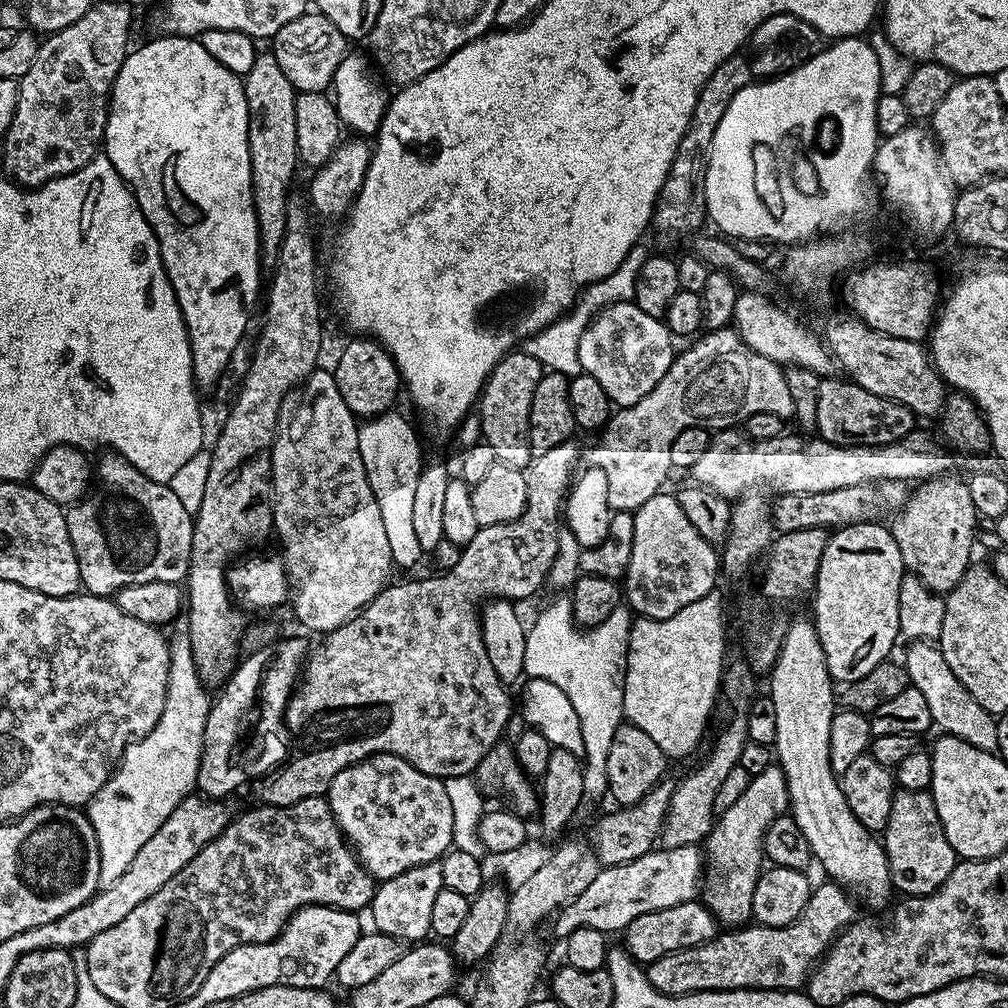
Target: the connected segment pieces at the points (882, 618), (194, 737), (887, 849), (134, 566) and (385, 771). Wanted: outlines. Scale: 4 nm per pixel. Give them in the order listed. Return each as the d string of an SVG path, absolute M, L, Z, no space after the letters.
M883 523L845 524L829 535L826 550L822 550L822 558L816 575L814 601L816 600L816 616L814 623L818 642L822 642L822 654L826 654L826 666L833 681L847 686L858 682L874 670L874 666L885 663L895 646L901 639L898 626L898 590L902 586L902 578L906 574L902 554L898 550L898 542L894 542L891 531Z
M180 630L176 637L171 637L168 640L168 649L170 650L170 674L166 690L166 706L162 710L162 718L158 718L158 726L154 726L150 734L146 734L140 740L133 740L128 745L112 777L105 782L102 790L98 790L95 798L88 801L86 805L88 820L94 826L94 834L98 838L100 883L104 886L118 882L118 878L126 874L126 866L134 862L134 854L142 850L150 834L154 834L154 830L158 830L158 826L162 826L162 822L170 818L170 810L174 810L174 806L178 806L196 788L200 751L204 741L204 727L210 707L209 689L200 679L198 670L194 666L194 654L187 631Z
M901 788L893 791L892 805L888 825L882 833L884 853L888 859L888 868L892 871L892 886L897 893L905 897L929 896L950 878L950 870L958 862L955 850L942 830L938 810L934 806L931 791L919 792Z
M108 454L104 464L95 465L94 480L100 483L100 489L89 491L84 499L71 505L66 512L66 526L70 534L70 542L74 546L74 554L78 558L78 570L80 571L80 583L83 591L90 596L107 596L115 597L119 588L126 586L134 586L142 582L174 582L180 584L188 575L188 567L190 566L190 546L192 545L192 521L194 519L190 508L184 505L184 500L178 493L168 484L160 484L156 480L146 478L146 474L142 474L142 470L138 470L134 466L130 466L126 462L126 458L115 454Z
M379 752L339 771L331 780L326 799L349 847L377 881L397 877L414 866L435 863L453 845L453 811L444 780L422 773L397 755Z

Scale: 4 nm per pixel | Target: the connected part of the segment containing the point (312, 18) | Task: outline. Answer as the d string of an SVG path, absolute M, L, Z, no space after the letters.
M309 10L303 12L294 22L286 22L282 30L270 37L270 50L282 66L282 74L290 78L292 87L297 92L323 92L331 89L332 79L338 70L338 62L348 55L350 41L347 36L330 22L321 12Z

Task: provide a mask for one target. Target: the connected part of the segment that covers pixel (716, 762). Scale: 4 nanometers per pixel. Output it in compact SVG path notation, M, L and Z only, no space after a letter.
M739 663L727 665L722 676L722 692L723 695L725 692L732 699L733 706L740 714L730 717L728 725L717 734L716 741L713 742L712 749L708 752L708 757L681 784L677 783L673 787L672 797L668 803L668 813L664 819L664 828L660 831L658 839L663 847L677 848L691 844L699 845L701 842L707 841L708 833L712 831L714 823L714 797L718 795L718 790L726 779L726 774L730 774L730 770L738 767L742 758L742 746L746 746L749 742L746 718L743 713L748 710L749 698L757 695L757 677L747 663Z

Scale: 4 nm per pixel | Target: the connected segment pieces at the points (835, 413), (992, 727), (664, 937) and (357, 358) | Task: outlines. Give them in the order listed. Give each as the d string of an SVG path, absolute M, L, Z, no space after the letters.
M847 378L827 379L821 379L818 386L818 418L815 426L818 436L826 442L842 447L876 447L902 439L917 427L917 417L906 406L878 398L878 394L862 390L862 386Z
M912 642L907 645L908 653L902 657L904 668L908 672L911 687L918 689L926 697L926 706L930 706L930 718L941 733L957 736L962 742L976 746L978 750L996 752L996 720L960 685L954 672L946 666L939 647L932 642Z
M695 899L678 906L666 906L666 910L650 910L650 914L634 918L634 922L624 928L622 947L636 959L637 964L647 966L671 952L710 942L717 934L714 914L699 899Z
M352 338L340 352L336 360L334 375L338 382L338 394L342 394L342 402L350 406L350 410L358 418L375 418L391 412L397 406L396 395L401 395L402 381L400 371L394 358L377 340L371 338Z

